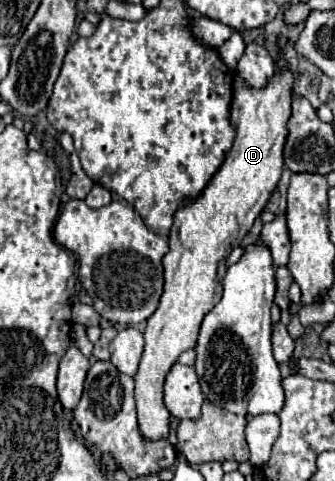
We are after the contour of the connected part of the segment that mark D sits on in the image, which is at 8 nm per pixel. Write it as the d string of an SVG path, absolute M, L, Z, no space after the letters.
M285 59L275 63L275 73L261 89L249 87L245 79L235 73L231 121L237 135L233 147L203 195L175 213L169 233L169 253L163 257L165 291L157 311L147 319L145 351L135 375L135 401L143 437L159 439L169 435L169 411L163 403L165 375L183 351L195 347L203 317L223 295L225 259L241 245L281 179L295 81L297 75L289 69Z

